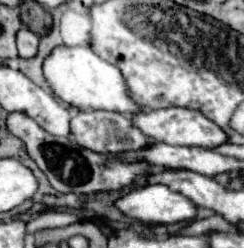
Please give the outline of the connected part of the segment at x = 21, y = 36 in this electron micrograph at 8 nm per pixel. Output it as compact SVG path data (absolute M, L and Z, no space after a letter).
M22 26L16 34L16 46L18 46L18 52L22 58L32 58L38 48L38 34L34 34L32 30Z

